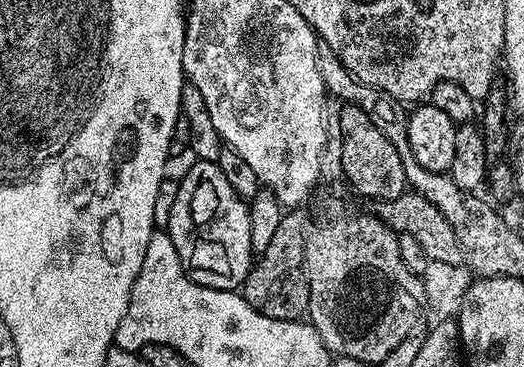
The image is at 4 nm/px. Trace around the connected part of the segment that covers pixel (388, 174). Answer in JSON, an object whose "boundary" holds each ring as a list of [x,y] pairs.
{"boundary":[[[343,105],[339,112],[340,129],[344,138],[343,172],[345,181],[350,181],[366,198],[389,200],[407,193],[408,183],[404,164],[396,148],[384,136],[377,121],[365,114],[359,106]]]}

